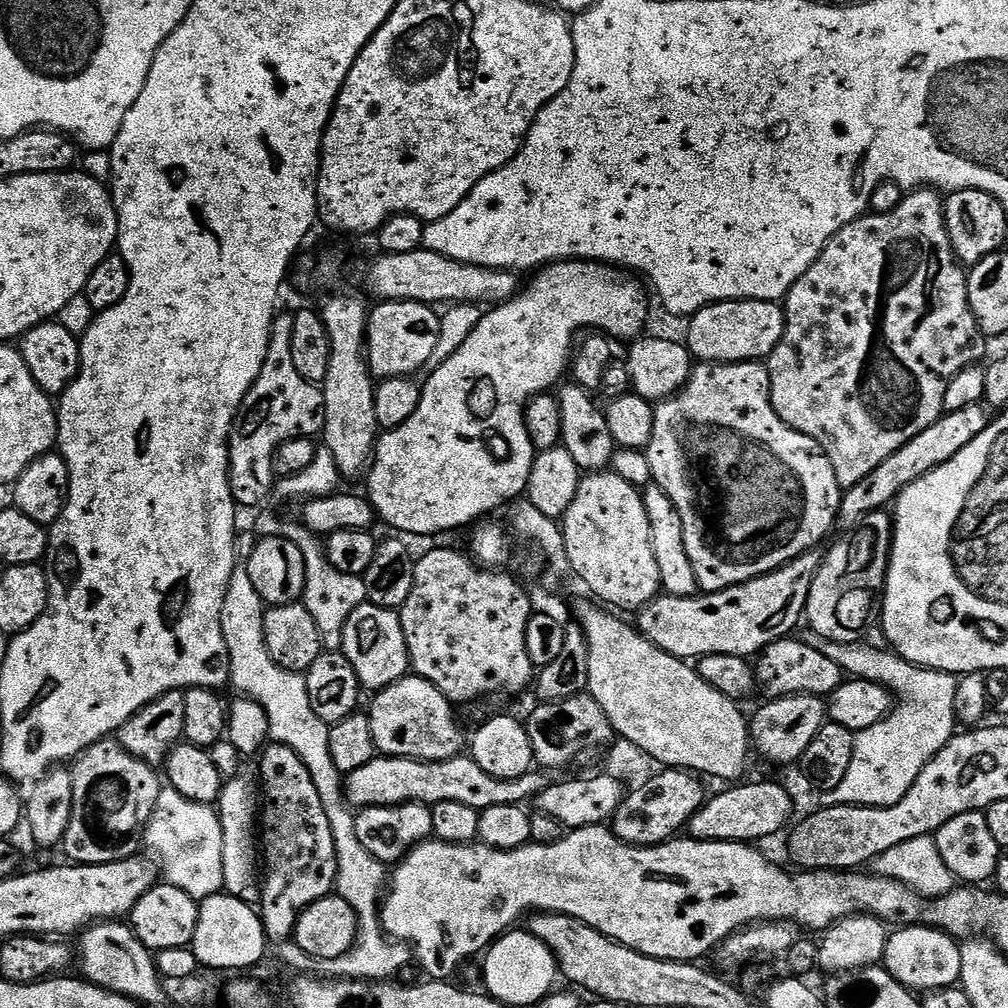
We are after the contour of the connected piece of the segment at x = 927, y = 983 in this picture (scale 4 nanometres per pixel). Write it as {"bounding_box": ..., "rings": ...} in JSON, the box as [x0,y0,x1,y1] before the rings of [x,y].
{"bounding_box":[882,926,962,994],"rings":[[[904,926],[889,935],[882,964],[902,986],[917,994],[927,994],[937,988],[953,987],[959,981],[962,948],[953,937],[938,928]]]}

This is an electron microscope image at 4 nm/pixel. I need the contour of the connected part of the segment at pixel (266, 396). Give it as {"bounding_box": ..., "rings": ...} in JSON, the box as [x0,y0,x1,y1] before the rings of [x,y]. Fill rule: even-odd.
{"bounding_box":[228,311,324,509],"rings":[[[281,311],[272,321],[262,370],[246,398],[242,398],[228,436],[228,481],[232,497],[241,509],[258,507],[272,488],[274,492],[278,480],[274,474],[274,454],[280,444],[299,436],[312,438],[324,430],[324,393],[298,374],[290,350],[290,334],[294,334],[294,315]]]}

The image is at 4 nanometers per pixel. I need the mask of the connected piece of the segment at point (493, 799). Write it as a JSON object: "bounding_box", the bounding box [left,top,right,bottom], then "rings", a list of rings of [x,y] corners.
{"bounding_box":[344,754,550,813],"rings":[[[377,754],[373,760],[366,762],[366,766],[347,773],[344,781],[344,794],[349,805],[356,810],[393,808],[399,804],[427,804],[431,806],[442,802],[462,802],[462,806],[470,806],[475,812],[482,813],[490,806],[523,805],[525,802],[535,801],[536,796],[542,794],[542,790],[546,790],[546,786],[550,783],[549,777],[543,775],[547,776],[543,771],[533,770],[522,774],[522,778],[499,780],[486,774],[486,770],[482,770],[482,766],[478,766],[478,762],[468,754],[461,754],[445,760],[412,760],[408,756]]]}

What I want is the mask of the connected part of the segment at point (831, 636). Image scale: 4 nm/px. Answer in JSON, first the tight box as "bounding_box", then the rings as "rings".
{"bounding_box":[806,510,892,644],"rings":[[[881,510],[871,512],[863,524],[857,524],[844,537],[824,552],[824,561],[820,563],[818,574],[812,580],[808,606],[806,609],[806,624],[820,635],[821,641],[829,640],[835,644],[859,644],[865,639],[864,631],[872,620],[872,611],[877,611],[878,597],[884,591],[884,582],[888,578],[888,560],[892,556],[892,526],[891,515]]]}

